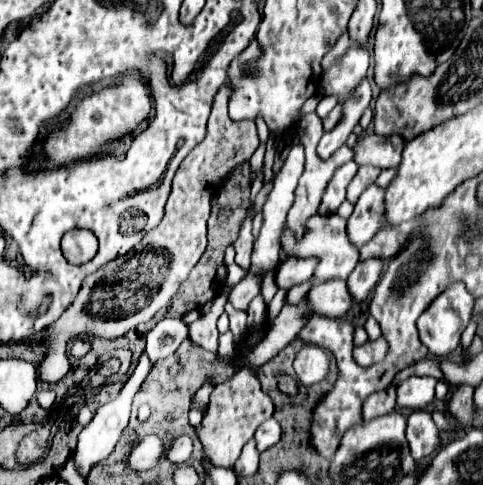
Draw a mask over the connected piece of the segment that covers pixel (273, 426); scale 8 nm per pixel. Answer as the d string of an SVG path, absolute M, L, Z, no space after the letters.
M275 418L265 420L265 422L257 428L257 432L255 432L257 450L259 450L259 452L265 452L265 450L271 448L279 438L281 438L281 426L277 424L277 420L275 420Z

